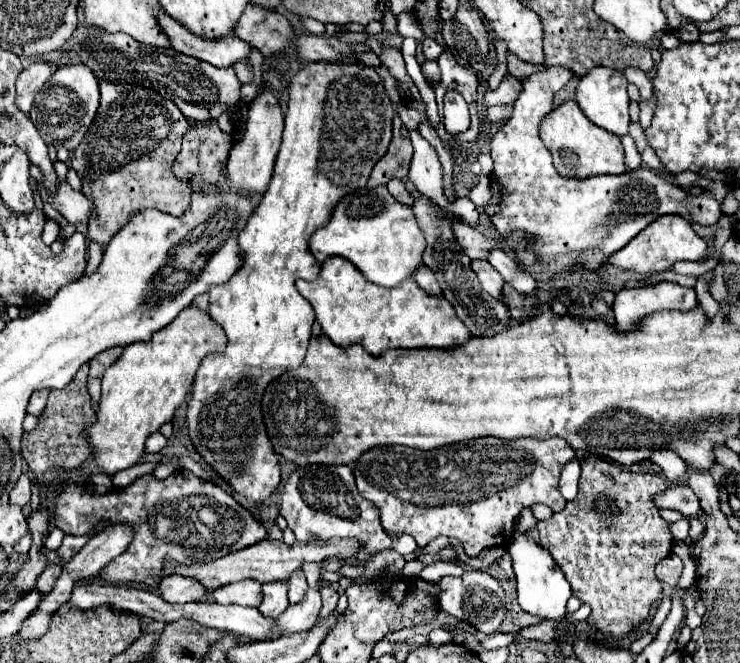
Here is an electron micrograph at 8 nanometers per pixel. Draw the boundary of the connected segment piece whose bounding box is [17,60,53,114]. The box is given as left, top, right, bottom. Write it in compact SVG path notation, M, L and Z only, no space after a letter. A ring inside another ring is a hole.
M39 60L29 64L17 78L17 106L19 110L23 110L25 114L29 112L35 94L39 92L39 88L47 82L47 78L51 78L53 74L53 64Z

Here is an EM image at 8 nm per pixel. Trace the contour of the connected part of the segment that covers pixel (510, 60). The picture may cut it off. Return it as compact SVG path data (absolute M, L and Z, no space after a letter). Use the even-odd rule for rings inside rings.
M507 54L507 70L509 70L511 76L525 80L527 76L531 76L531 70L537 70L537 68L531 68L527 62L521 62L517 56Z

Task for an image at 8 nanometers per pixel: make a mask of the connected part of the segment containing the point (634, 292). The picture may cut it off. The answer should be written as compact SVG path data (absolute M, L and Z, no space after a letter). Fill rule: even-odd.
M659 282L655 286L623 288L615 296L613 312L619 330L629 330L641 318L659 310L691 310L697 306L693 288L685 288L677 282Z

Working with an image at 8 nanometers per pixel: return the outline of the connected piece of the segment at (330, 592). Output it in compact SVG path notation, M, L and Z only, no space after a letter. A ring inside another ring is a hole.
M323 586L321 588L321 598L323 598L323 606L321 606L321 612L319 612L319 620L327 618L335 610L337 600L339 600L339 592L331 586Z

